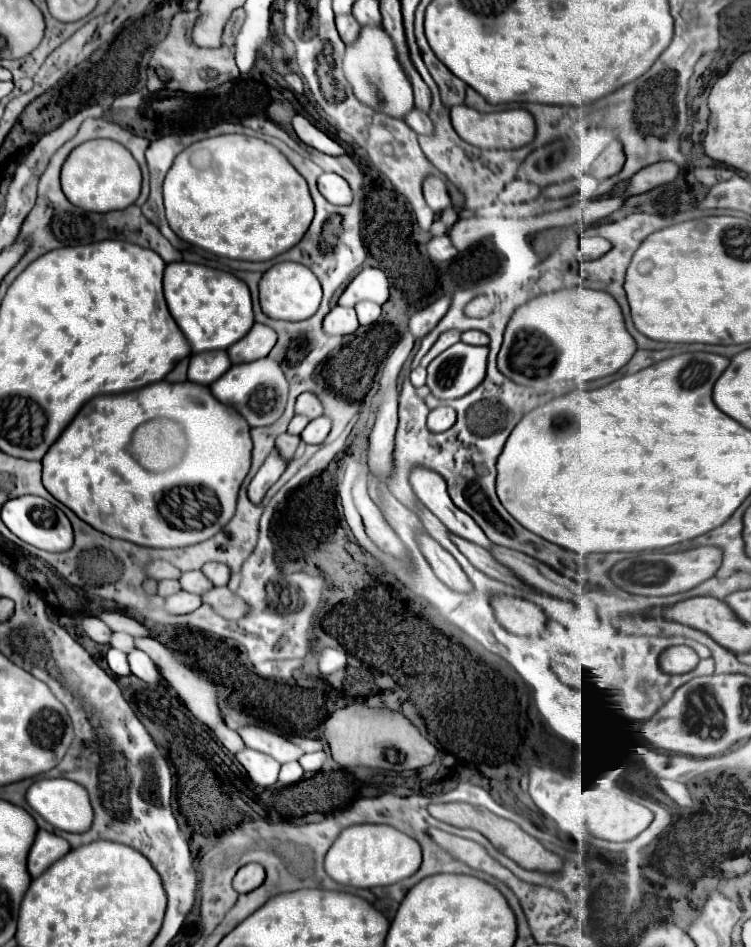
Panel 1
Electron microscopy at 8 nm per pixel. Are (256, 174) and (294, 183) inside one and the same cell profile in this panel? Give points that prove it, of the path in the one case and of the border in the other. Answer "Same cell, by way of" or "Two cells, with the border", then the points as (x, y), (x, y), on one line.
Same cell, by way of (283, 174)

